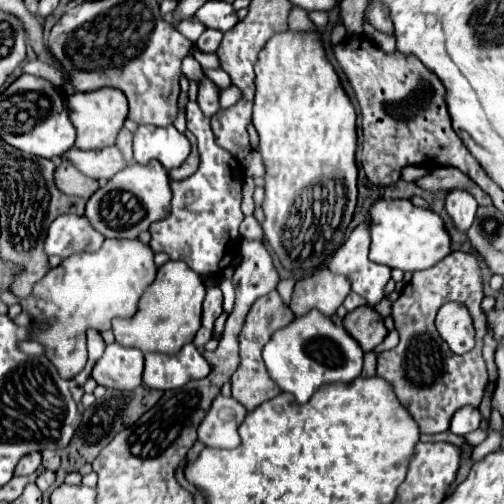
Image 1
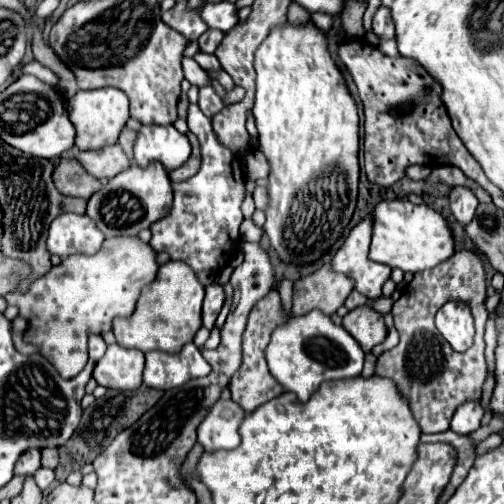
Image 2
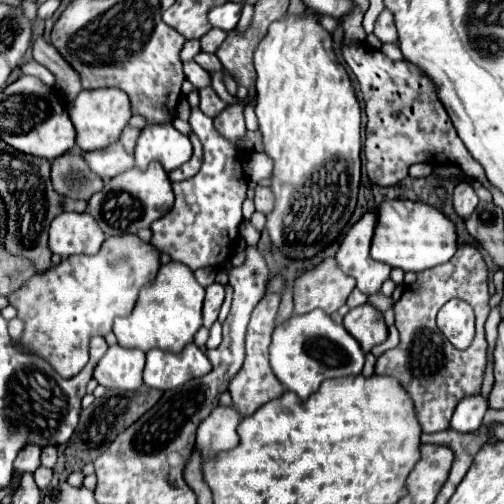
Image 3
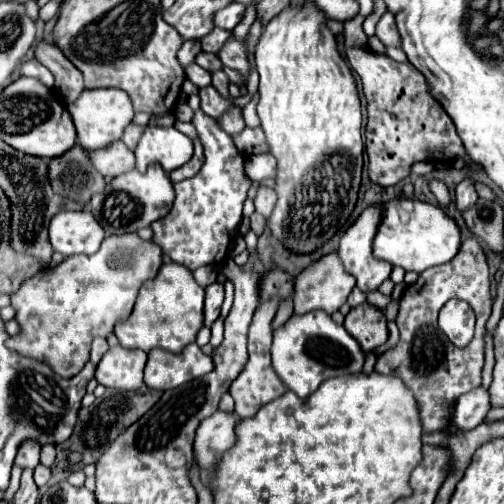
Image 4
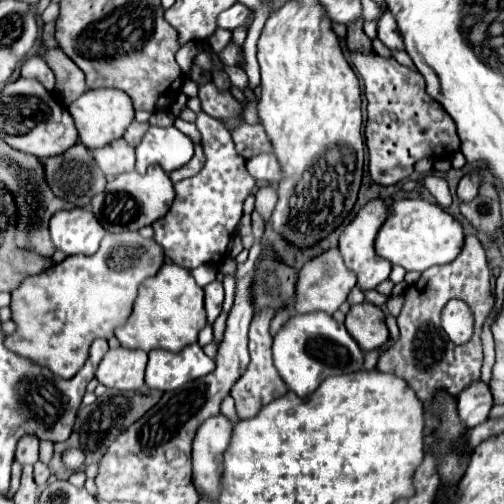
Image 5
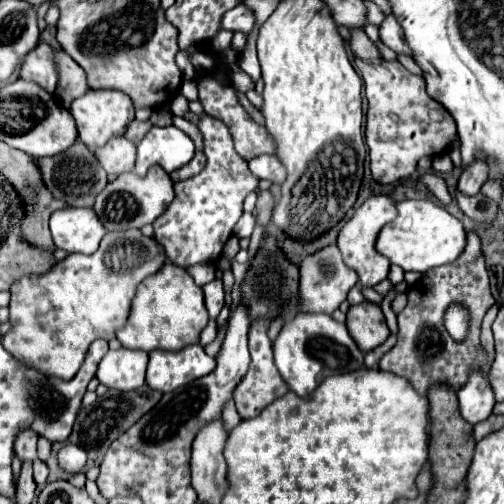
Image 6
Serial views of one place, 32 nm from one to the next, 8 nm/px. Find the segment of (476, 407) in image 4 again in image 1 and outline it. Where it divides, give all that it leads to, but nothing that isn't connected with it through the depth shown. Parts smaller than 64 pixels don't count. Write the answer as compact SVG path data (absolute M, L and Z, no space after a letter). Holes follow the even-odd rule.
M460 408L460 412L456 412L456 416L452 416L450 420L450 432L464 436L468 432L478 430L480 422L482 422L482 416L478 408Z

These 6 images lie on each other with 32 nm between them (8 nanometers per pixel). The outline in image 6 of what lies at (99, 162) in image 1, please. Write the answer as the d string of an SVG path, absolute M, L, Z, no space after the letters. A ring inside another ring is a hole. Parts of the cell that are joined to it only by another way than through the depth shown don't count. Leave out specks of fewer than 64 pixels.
M118 136L118 138L112 138L106 146L98 148L94 156L108 174L122 174L122 172L134 170L136 146L124 136Z

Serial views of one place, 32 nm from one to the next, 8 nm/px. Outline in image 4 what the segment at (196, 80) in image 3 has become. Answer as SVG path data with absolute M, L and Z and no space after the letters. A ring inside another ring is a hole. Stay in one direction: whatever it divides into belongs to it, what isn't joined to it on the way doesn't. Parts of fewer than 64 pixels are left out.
M195 62L184 69L185 76L198 88L203 88L211 84L211 74L201 68Z

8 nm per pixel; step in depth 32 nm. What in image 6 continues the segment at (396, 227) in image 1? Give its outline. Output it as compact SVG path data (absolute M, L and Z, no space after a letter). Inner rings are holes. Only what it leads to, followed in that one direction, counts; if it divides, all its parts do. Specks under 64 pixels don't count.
M406 200L396 204L398 216L386 224L376 240L376 250L386 256L392 264L404 270L426 272L428 268L454 262L466 244L466 232L462 222L448 214L442 206L428 200Z

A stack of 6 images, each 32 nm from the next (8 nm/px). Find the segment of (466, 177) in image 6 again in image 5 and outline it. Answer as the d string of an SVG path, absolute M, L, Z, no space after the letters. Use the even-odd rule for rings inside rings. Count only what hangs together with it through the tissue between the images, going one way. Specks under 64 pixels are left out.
M470 174L470 176L464 176L458 184L458 190L456 190L456 196L460 202L472 202L476 196L478 196L478 184L480 184L480 178L478 174Z

